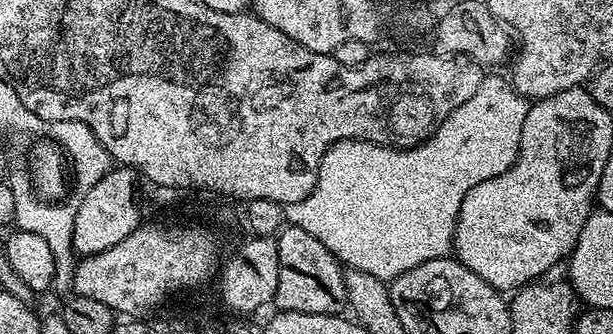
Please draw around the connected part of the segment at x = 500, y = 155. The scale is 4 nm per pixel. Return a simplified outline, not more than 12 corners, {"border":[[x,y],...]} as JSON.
{"border":[[479,89],[418,146],[340,139],[284,208],[345,267],[444,259],[530,100]]}

